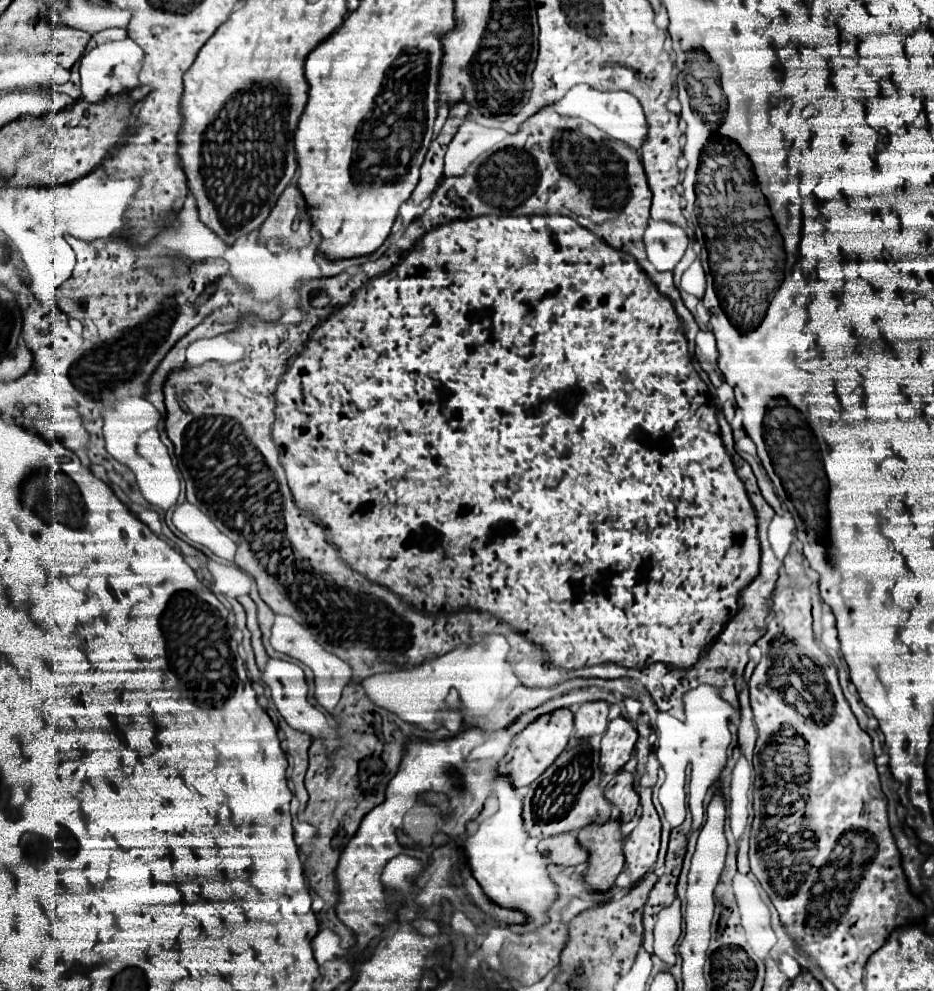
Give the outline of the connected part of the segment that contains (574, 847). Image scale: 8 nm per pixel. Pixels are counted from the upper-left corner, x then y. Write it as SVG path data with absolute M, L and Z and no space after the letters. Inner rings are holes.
M560 833L540 841L538 849L546 853L556 865L580 865L588 859L586 849L578 843L576 833Z

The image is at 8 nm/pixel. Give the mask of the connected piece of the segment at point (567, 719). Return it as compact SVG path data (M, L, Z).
M568 707L540 715L530 725L526 725L524 731L520 731L516 735L508 753L500 761L500 773L510 775L514 787L522 787L522 785L532 783L538 775L542 775L548 769L548 765L554 761L554 757L558 757L558 753L562 753L562 749L568 745L572 729L574 729L574 715Z

